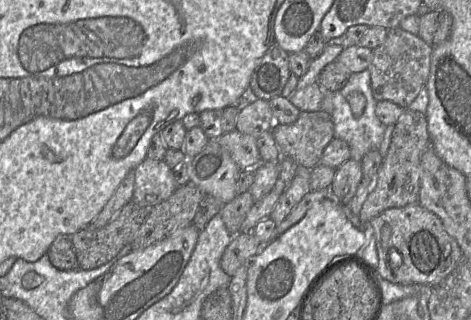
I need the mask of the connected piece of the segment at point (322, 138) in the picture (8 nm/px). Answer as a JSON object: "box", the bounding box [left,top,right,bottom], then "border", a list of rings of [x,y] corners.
{"box":[271,110,334,169],"border":[[[326,110],[301,111],[295,122],[275,123],[271,130],[281,158],[290,157],[308,169],[319,164],[324,149],[334,138],[334,123]]]}

